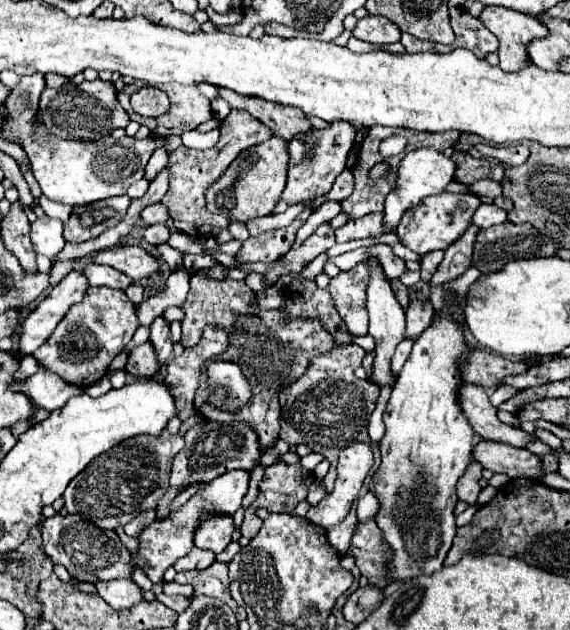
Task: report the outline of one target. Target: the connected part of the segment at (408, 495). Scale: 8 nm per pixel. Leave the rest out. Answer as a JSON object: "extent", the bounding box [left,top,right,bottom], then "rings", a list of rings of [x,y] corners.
{"extent":[369,311,473,581],"rings":[[[441,311],[437,313],[437,319],[431,323],[431,327],[427,327],[419,339],[415,341],[413,345],[413,351],[403,367],[403,371],[399,373],[397,377],[397,383],[393,385],[393,393],[391,393],[391,399],[387,403],[387,409],[383,413],[383,421],[385,421],[385,435],[379,443],[379,449],[381,449],[381,465],[379,469],[375,471],[373,479],[371,479],[371,487],[369,491],[379,499],[379,511],[375,515],[375,523],[377,527],[381,529],[383,533],[383,539],[387,543],[387,547],[391,549],[391,557],[389,557],[389,577],[393,581],[403,581],[403,579],[409,579],[409,577],[417,577],[417,575],[433,575],[435,571],[439,571],[443,567],[443,561],[447,557],[447,551],[451,547],[451,541],[455,537],[455,515],[453,515],[453,507],[457,505],[457,495],[455,495],[455,485],[459,481],[459,477],[465,473],[467,465],[471,463],[469,455],[471,455],[471,449],[473,449],[473,429],[469,429],[469,423],[465,423],[465,415],[461,415],[461,407],[457,403],[457,395],[455,391],[459,391],[459,385],[461,385],[461,377],[459,377],[459,365],[465,361],[467,357],[467,341],[463,337],[463,331],[459,327],[459,323],[447,315],[447,311]]]}

